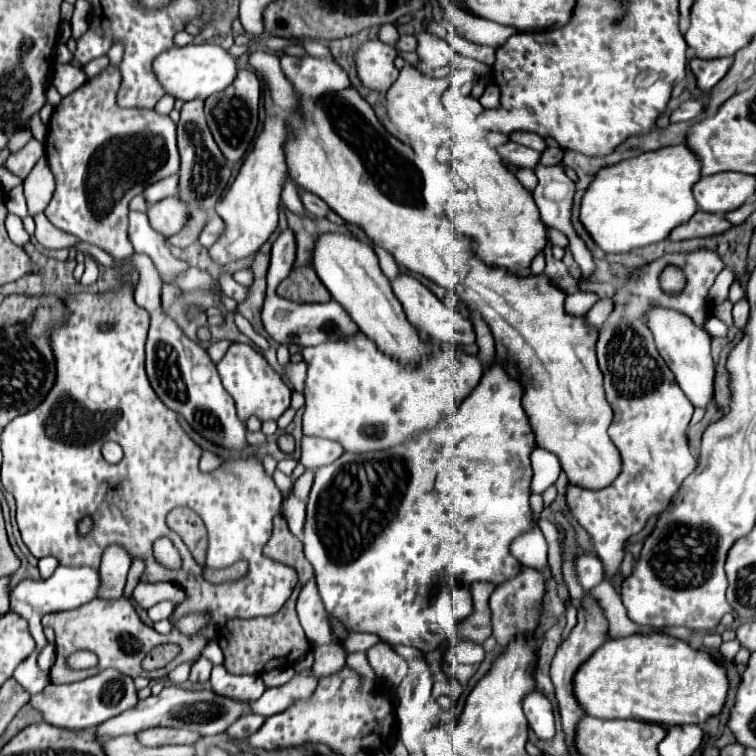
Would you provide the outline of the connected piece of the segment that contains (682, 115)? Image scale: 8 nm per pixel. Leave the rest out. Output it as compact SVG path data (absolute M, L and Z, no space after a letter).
M685 101L685 103L681 103L681 107L679 109L675 109L673 113L671 113L671 123L679 123L679 121L689 121L689 119L693 119L693 117L697 117L699 113L703 111L703 103L701 101Z

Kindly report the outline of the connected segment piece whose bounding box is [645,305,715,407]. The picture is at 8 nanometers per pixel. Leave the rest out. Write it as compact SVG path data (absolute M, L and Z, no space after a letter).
M651 305L647 309L645 325L653 333L661 357L673 371L687 399L693 403L693 407L705 407L713 399L713 377L715 377L715 365L709 353L709 335L701 327L697 327L685 313L663 309L659 305Z

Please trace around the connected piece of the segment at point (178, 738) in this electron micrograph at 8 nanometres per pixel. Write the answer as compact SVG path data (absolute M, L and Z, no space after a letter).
M153 727L137 733L139 741L149 747L161 747L169 743L187 743L193 745L201 739L201 733L189 729L173 729L173 727Z

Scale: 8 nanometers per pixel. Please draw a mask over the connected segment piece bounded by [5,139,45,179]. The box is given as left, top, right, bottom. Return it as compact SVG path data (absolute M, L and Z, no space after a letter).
M31 139L21 151L9 155L5 167L9 171L13 171L15 175L19 175L21 179L25 179L29 175L29 171L35 167L35 163L39 161L39 157L45 155L45 145L39 143L37 139Z

